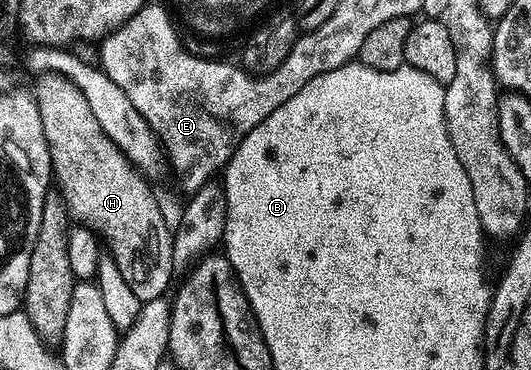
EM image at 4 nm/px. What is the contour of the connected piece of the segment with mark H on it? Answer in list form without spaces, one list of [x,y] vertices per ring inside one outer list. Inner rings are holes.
[[[42,76],[35,82],[32,97],[38,105],[40,124],[44,124],[50,168],[71,219],[89,226],[103,238],[108,253],[116,260],[116,268],[120,268],[128,288],[142,303],[163,297],[165,290],[171,289],[170,277],[176,273],[172,260],[174,239],[149,184],[96,124],[88,100],[75,85],[53,76]]]

